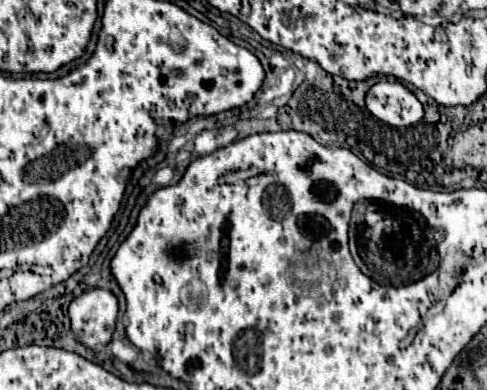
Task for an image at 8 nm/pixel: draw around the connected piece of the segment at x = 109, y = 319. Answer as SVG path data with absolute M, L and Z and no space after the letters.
M91 289L71 301L71 329L77 339L91 349L95 345L107 345L115 331L117 313L119 303L111 291Z

